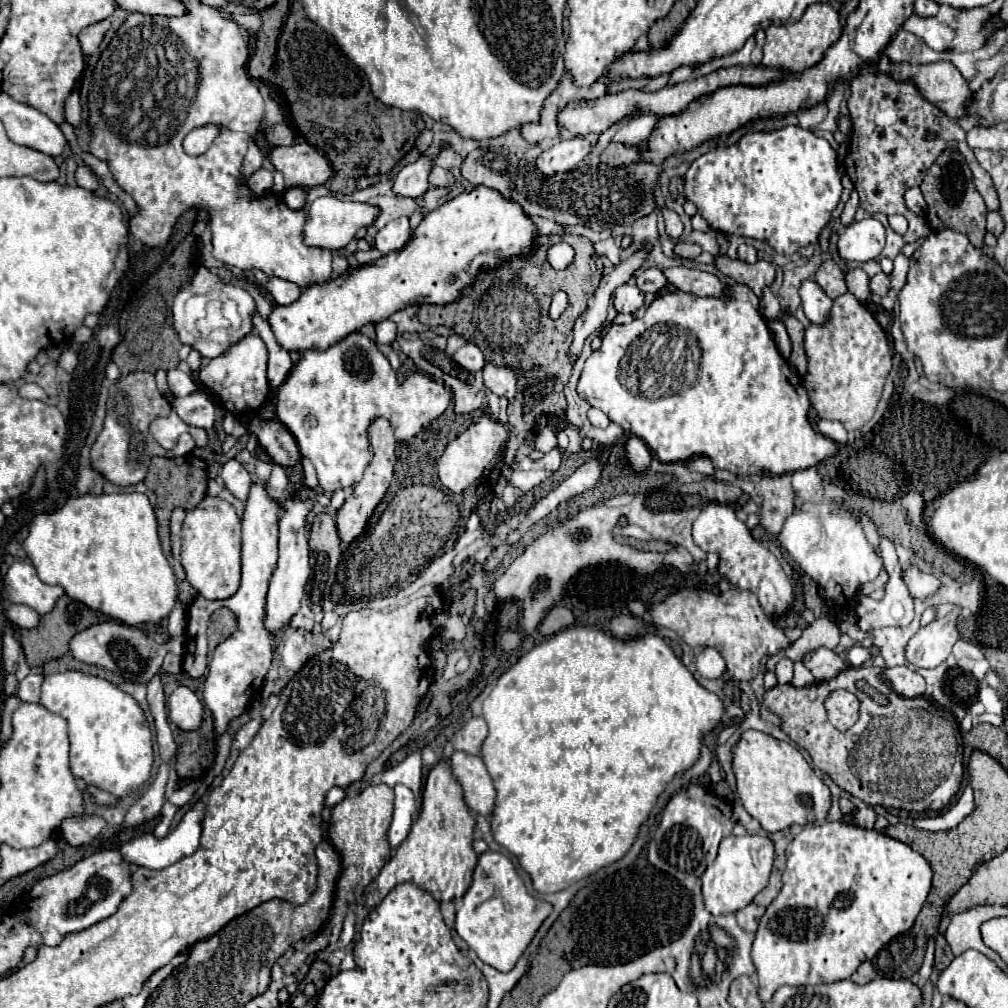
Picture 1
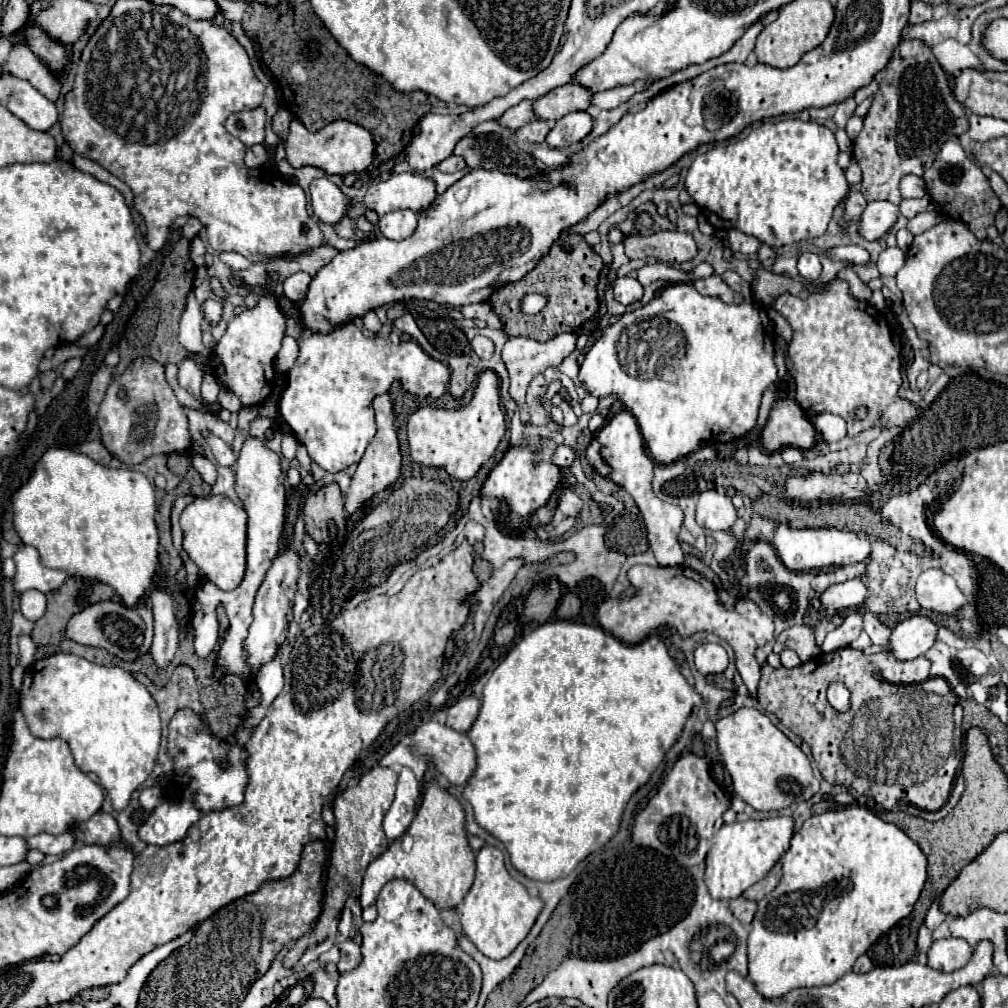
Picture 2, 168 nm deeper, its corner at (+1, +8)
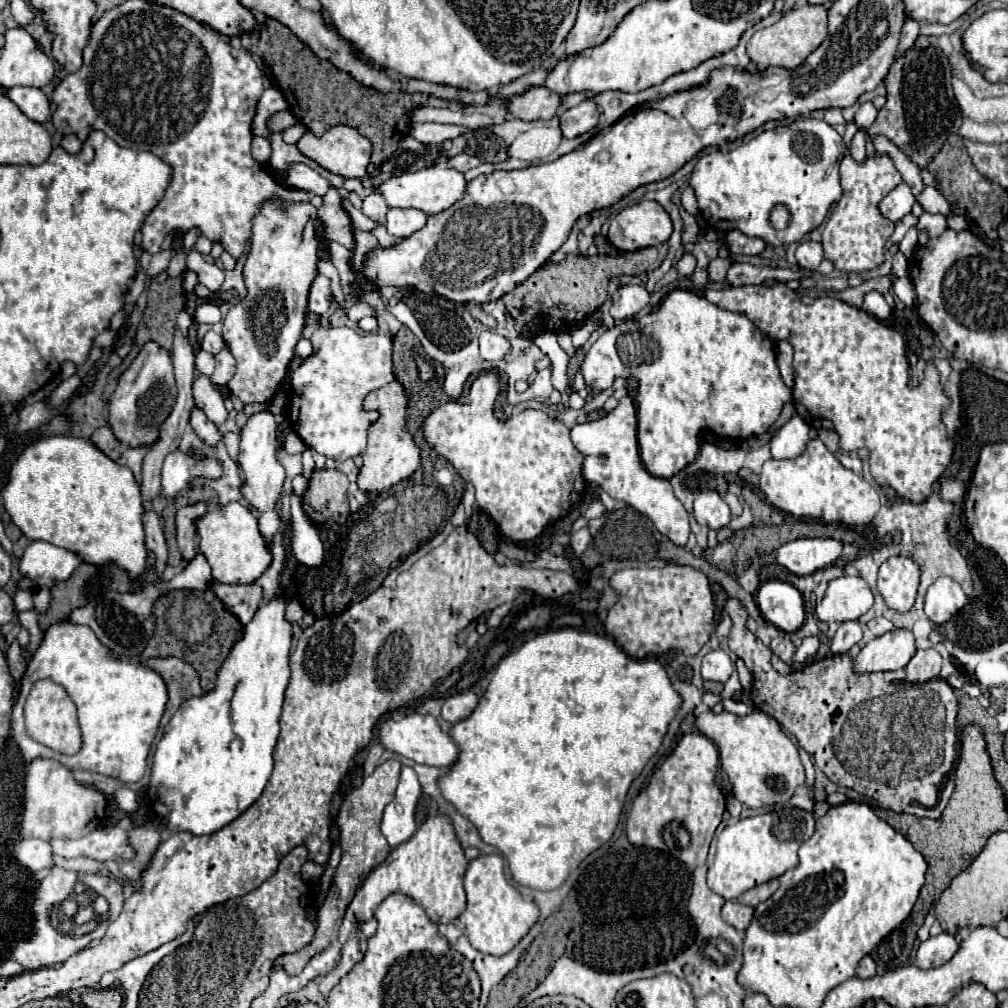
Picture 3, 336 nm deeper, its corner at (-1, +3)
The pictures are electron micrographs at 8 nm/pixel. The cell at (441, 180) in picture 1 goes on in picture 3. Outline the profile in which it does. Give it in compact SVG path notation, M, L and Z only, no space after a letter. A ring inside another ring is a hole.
M457 154L453 158L449 158L449 166L457 172L467 172L469 168L475 168L479 166L479 158L475 156L469 156L469 154Z

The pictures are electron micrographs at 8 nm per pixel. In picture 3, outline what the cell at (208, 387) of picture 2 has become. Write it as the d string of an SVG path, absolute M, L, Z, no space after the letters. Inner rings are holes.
M227 346L215 356L215 360L217 360L217 368L215 368L215 372L211 374L209 380L215 386L225 386L231 380L231 376L235 374L235 360L233 360Z

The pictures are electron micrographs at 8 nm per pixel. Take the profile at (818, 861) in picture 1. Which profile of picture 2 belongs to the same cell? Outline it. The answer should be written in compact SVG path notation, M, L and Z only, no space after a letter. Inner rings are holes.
M859 805L811 815L793 835L789 851L781 857L781 865L783 877L779 885L759 901L747 947L749 979L767 999L783 997L799 987L831 985L849 973L855 959L863 955L879 935L911 913L927 879L927 857L919 845L899 827Z

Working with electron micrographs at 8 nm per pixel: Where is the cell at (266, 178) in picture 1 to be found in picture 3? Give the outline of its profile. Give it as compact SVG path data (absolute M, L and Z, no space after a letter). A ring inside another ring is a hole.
M253 138L251 156L253 156L259 164L269 162L269 156L271 156L271 146L269 146L269 140L267 140L267 138Z

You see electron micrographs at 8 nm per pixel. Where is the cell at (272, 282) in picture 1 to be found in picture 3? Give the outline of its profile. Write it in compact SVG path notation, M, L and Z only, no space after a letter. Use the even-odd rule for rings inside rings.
M321 274L315 276L315 280L309 286L307 300L309 300L309 304L307 304L309 306L309 312L315 312L315 314L323 316L329 310L331 300L333 300L331 288L329 288L329 278L325 278Z

